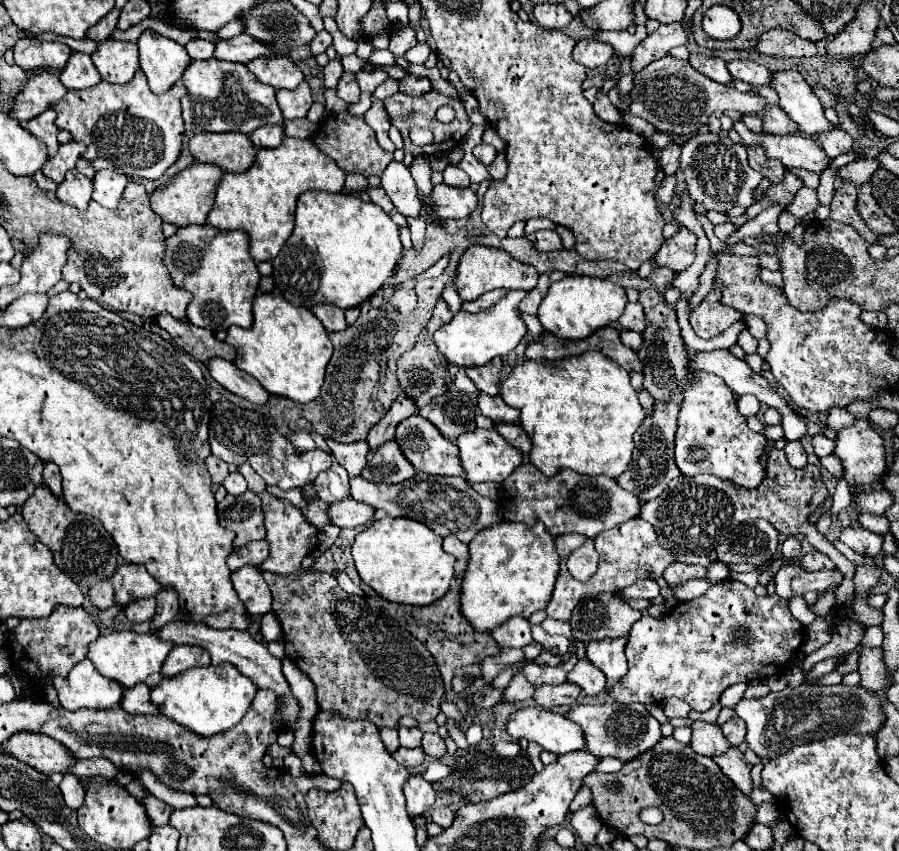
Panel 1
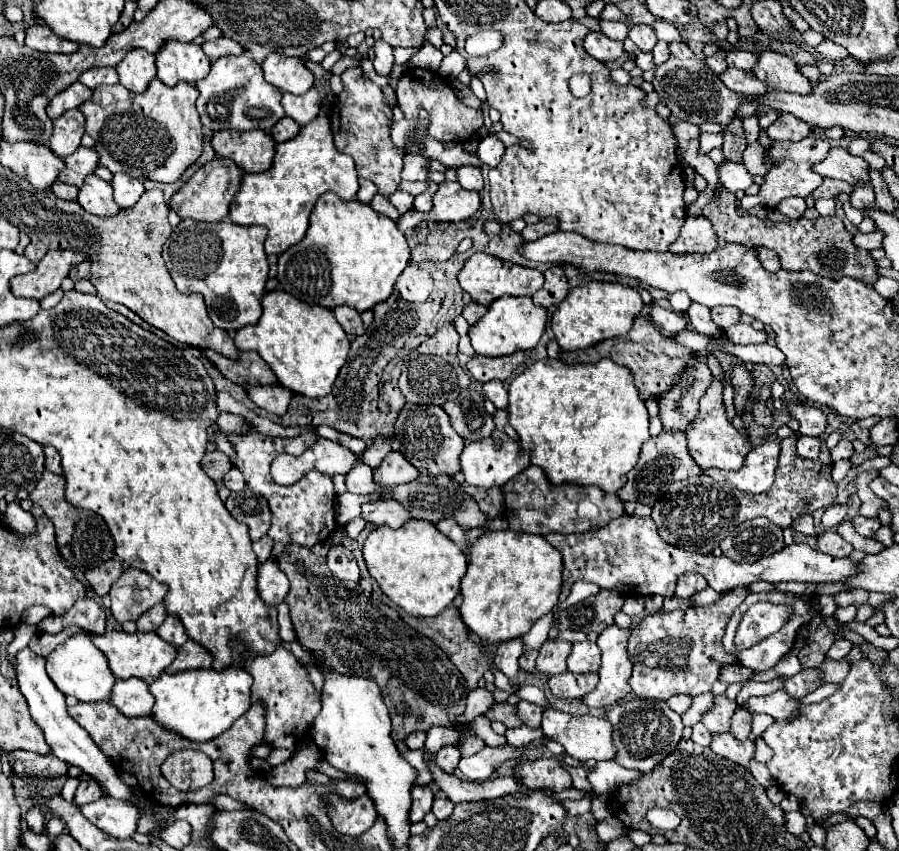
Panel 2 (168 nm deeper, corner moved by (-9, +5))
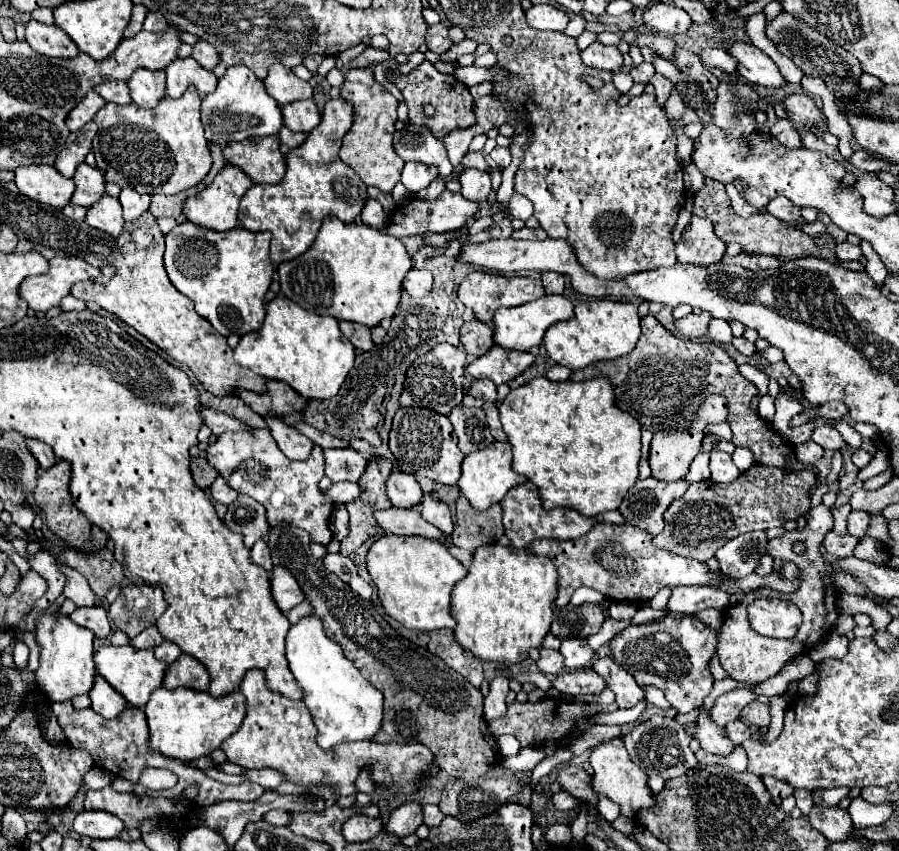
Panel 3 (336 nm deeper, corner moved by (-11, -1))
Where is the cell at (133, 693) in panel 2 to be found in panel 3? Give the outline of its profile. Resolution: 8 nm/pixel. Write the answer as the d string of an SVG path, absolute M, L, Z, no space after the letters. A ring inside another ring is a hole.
M95 675L95 685L89 693L91 701L93 701L93 709L103 715L105 719L117 719L123 711L127 711L131 705L123 699L121 693L117 693L103 677Z

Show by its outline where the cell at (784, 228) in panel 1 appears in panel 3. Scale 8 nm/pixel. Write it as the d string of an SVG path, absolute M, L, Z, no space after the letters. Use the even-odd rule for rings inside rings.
M775 197L767 205L767 211L773 217L777 217L779 221L785 221L785 223L795 223L801 217L801 209L797 205L791 205L791 201L785 199L785 197Z

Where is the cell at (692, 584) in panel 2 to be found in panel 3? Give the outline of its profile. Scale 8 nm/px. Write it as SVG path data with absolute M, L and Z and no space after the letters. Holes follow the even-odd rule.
M675 587L667 609L679 613L697 613L709 607L723 609L729 605L729 595L707 587Z

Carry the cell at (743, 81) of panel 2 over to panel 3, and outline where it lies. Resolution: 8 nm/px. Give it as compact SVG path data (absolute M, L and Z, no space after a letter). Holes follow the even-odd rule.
M787 95L783 99L785 111L789 115L789 119L793 119L797 125L811 125L823 119L821 111L817 109L817 105L813 103L813 99L809 95Z

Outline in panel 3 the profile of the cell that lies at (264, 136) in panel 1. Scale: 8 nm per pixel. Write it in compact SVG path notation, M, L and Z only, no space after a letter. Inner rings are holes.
M283 127L283 129L281 129L281 133L279 133L279 141L281 141L279 149L281 149L281 153L285 155L287 151L291 151L291 149L299 147L299 145L303 143L303 139L305 139L305 137L307 137L307 133L295 133L295 131L291 131L291 129Z

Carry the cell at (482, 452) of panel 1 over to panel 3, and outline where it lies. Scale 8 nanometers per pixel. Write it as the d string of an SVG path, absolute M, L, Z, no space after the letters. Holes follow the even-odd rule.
M493 441L493 443L487 445L485 449L473 451L473 453L469 453L469 455L465 457L463 467L461 467L463 473L461 473L461 479L457 481L457 485L461 487L463 495L467 497L467 501L469 501L475 509L487 509L489 505L499 503L511 487L527 481L527 477L521 477L519 473L513 471L511 459L513 459L513 455L511 455L511 445L509 445L509 443L503 443L503 441Z

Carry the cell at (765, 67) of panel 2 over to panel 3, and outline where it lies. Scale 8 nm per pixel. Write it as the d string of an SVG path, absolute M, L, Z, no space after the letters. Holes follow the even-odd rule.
M733 43L729 53L739 61L737 73L753 85L761 85L767 89L781 89L787 85L783 75L779 73L777 65L769 55L765 55L761 49L755 45L745 45L745 43Z

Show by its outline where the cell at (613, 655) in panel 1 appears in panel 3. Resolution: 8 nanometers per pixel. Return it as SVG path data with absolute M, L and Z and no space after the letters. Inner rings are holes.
M605 655L593 663L593 669L605 679L607 687L617 695L619 709L629 709L637 705L641 699L645 699L645 693L635 683L633 675L627 673L623 667L619 667L611 655Z

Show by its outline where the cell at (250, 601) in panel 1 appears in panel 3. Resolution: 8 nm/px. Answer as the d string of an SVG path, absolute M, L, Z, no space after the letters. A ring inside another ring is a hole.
M273 567L271 571L271 593L283 613L287 613L291 607L299 605L305 599L295 577L283 567Z

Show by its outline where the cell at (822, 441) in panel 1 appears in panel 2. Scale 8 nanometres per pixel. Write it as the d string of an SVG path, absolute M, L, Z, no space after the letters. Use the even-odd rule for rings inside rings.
M841 439L839 445L837 445L835 449L831 449L831 457L833 457L833 461L849 459L853 453L855 453L855 449L853 449L853 445L851 445L849 439Z

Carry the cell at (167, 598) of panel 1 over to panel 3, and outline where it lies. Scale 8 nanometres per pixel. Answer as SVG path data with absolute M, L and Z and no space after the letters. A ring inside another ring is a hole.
M165 639L161 645L155 647L155 657L159 657L161 661L165 661L165 663L169 663L169 665L171 665L179 655L181 655L181 649L179 649L173 641L167 641L167 639Z

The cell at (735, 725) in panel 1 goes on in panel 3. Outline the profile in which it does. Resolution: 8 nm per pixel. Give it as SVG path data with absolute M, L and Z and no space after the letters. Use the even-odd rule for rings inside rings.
M741 719L731 721L731 723L725 727L725 731L727 731L729 739L731 739L735 745L741 745L743 741L747 741L747 739L751 737L751 729L749 729L749 725L745 725Z

